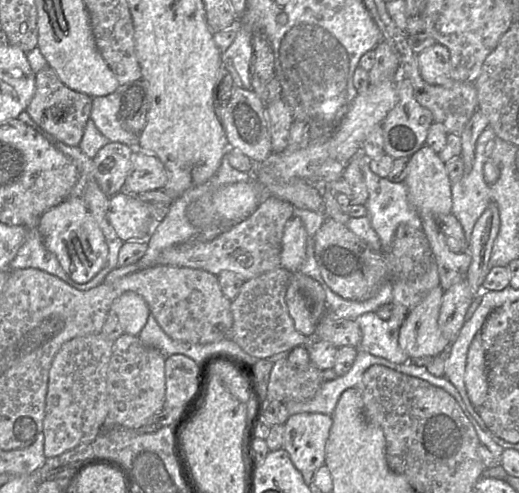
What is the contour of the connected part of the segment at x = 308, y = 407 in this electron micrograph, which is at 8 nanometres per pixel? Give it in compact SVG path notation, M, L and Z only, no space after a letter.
M358 349L350 370L342 376L324 381L314 397L304 401L290 400L281 403L284 403L289 415L298 413L321 413L331 415L340 395L345 390L355 387L360 382L367 368L375 364L390 368L389 363L396 366L394 362Z

